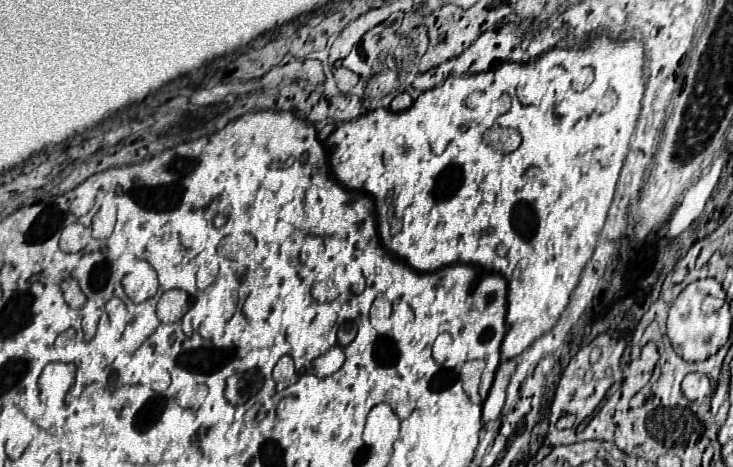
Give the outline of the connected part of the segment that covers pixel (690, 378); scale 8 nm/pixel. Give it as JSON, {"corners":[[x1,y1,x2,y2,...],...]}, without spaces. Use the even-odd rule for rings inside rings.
{"corners":[[689,373,683,383,683,395,689,399,689,401,699,401,699,399,705,399,705,397,713,397,713,387,711,387,711,381,707,375,701,375,701,373]]}

